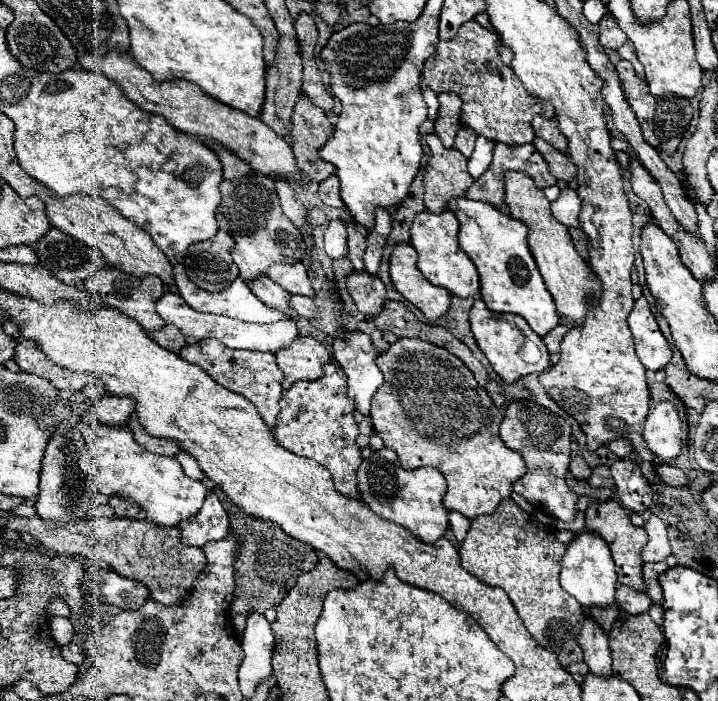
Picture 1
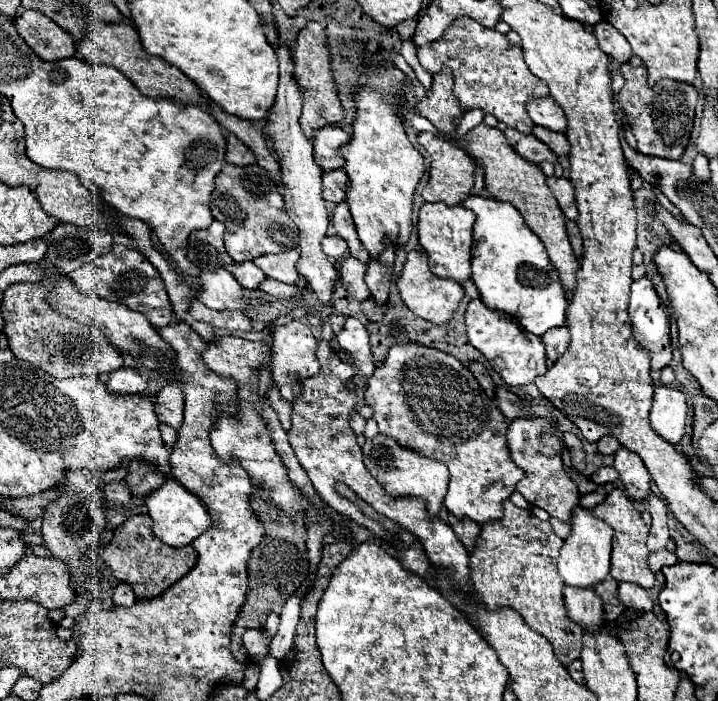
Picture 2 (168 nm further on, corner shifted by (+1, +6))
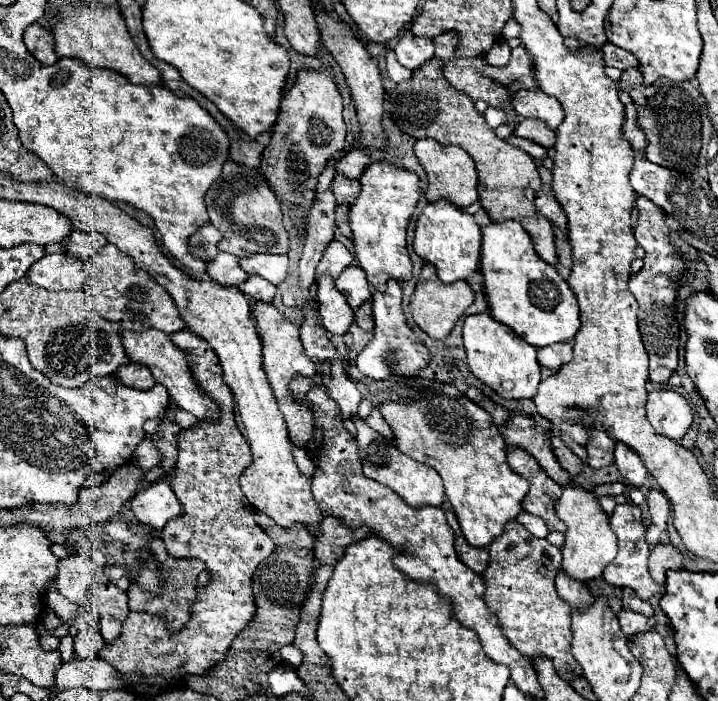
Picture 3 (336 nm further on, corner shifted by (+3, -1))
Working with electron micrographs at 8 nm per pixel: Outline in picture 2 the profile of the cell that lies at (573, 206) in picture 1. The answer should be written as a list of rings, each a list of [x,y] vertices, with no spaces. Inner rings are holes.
[[[550,176],[548,178],[548,186],[554,192],[564,216],[568,220],[576,220],[576,200],[574,200],[574,188],[570,184],[568,178],[558,178],[558,176]]]

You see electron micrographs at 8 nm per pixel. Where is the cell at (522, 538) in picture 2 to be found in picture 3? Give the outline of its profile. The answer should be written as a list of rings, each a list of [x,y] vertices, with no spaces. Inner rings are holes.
[[[516,519],[506,523],[506,529],[488,547],[490,563],[482,579],[486,585],[484,601],[496,615],[498,627],[504,637],[526,657],[546,655],[552,659],[556,673],[564,681],[572,681],[582,675],[580,665],[570,653],[572,629],[570,629],[570,607],[556,595],[554,579],[560,571],[562,553],[550,545],[548,539],[538,539]]]

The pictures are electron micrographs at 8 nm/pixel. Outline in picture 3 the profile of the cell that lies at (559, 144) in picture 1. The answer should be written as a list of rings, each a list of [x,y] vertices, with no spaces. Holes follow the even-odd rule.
[[[518,91],[514,107],[520,117],[542,121],[550,129],[558,129],[558,125],[564,121],[564,109],[560,101],[542,91]]]

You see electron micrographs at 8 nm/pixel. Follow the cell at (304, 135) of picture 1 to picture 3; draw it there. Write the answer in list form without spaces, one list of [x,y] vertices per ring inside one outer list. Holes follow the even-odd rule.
[[[352,149],[352,151],[346,151],[344,157],[338,159],[338,163],[334,163],[334,169],[336,173],[348,179],[358,179],[368,163],[370,163],[370,157],[366,149]]]

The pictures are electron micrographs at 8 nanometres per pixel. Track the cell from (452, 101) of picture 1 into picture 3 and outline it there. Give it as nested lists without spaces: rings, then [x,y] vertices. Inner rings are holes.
[[[432,57],[426,65],[422,65],[418,71],[414,71],[410,81],[398,83],[390,91],[388,101],[388,113],[394,117],[396,125],[406,131],[408,135],[416,139],[436,139],[438,143],[446,145],[458,145],[462,147],[474,161],[478,169],[478,195],[480,203],[490,215],[492,221],[506,221],[516,219],[532,237],[536,253],[550,265],[558,265],[556,255],[556,243],[554,243],[554,225],[544,219],[532,201],[526,199],[524,189],[528,187],[542,187],[538,169],[528,157],[528,153],[508,145],[506,141],[498,139],[494,135],[494,129],[488,127],[484,121],[484,115],[480,115],[474,107],[474,103],[468,99],[468,95],[462,95],[460,91],[452,91],[450,83],[444,77],[444,63],[438,57]]]

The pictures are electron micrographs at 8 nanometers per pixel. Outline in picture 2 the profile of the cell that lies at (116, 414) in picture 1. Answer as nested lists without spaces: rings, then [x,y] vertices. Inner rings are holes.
[[[122,366],[120,370],[114,370],[108,376],[108,390],[112,394],[138,394],[144,392],[146,386],[148,380],[130,366]]]

